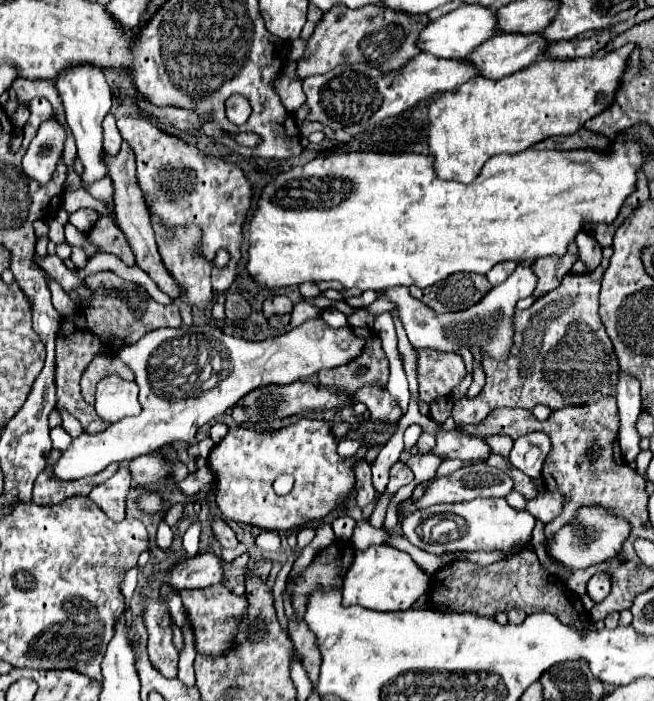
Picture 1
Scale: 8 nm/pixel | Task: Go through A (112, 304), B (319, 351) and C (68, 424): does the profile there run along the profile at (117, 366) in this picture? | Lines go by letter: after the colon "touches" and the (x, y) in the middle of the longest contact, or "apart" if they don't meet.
A: touches (83, 372)
B: touches (126, 365)
C: apart

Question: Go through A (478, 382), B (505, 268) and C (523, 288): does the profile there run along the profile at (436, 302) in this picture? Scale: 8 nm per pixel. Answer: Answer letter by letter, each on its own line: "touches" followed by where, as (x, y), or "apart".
A: apart
B: touches (488, 280)
C: touches (446, 311)

